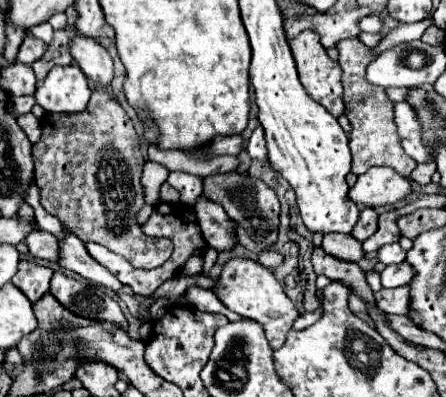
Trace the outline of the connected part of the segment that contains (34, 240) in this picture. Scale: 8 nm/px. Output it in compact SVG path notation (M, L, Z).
M32 231L26 237L26 245L30 247L30 253L34 257L56 263L56 253L60 251L60 247L58 247L58 239L54 235L44 233L44 231Z

